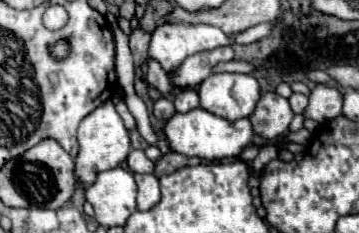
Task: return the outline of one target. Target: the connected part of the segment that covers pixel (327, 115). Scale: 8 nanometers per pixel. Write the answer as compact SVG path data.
M317 84L311 94L308 96L309 104L307 110L299 116L295 116L289 124L291 132L297 132L303 127L303 118L312 118L313 120L330 121L331 118L337 118L341 114L341 106L343 106L343 96L329 86Z

